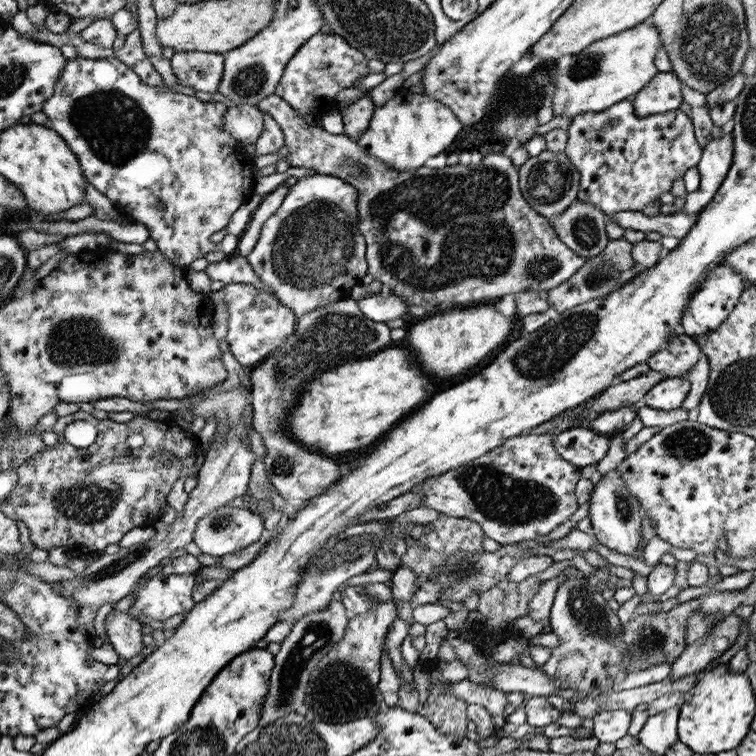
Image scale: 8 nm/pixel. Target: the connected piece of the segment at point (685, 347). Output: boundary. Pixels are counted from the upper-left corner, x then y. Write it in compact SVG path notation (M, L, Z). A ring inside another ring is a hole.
M681 335L672 340L668 348L654 355L648 362L650 369L668 377L684 377L701 358L701 349L695 339Z

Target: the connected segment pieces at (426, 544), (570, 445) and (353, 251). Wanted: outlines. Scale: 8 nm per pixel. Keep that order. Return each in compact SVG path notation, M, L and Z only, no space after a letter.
M441 515L433 522L430 522L429 531L418 539L419 544L406 544L406 552L400 560L400 567L408 567L412 569L416 576L421 580L424 577L432 575L434 567L440 567L444 560L456 554L458 551L464 551L464 554L476 554L478 551L484 551L485 534L482 527L473 520L466 518L454 518L446 515Z
M578 426L557 434L553 448L569 464L583 468L592 464L597 465L606 456L610 440L609 435Z
M316 174L298 178L296 184L288 187L288 192L284 198L281 206L272 214L268 220L264 223L261 229L260 237L253 249L253 251L246 256L248 263L252 265L256 276L260 281L264 282L266 286L269 286L276 298L280 299L282 305L294 310L297 317L304 316L311 311L315 311L316 308L324 307L326 304L334 303L344 298L351 296L351 291L354 290L355 286L366 282L366 274L368 272L368 243L367 237L364 236L363 230L360 229L360 211L359 211L359 189L355 185L351 185L348 181L345 181L343 177L337 177L327 174Z

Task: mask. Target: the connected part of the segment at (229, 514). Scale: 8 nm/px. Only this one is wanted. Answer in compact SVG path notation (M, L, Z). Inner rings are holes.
M226 505L199 520L199 524L195 528L193 541L198 545L202 553L221 557L254 544L262 536L263 530L264 522L261 513L251 511L246 506L240 508Z

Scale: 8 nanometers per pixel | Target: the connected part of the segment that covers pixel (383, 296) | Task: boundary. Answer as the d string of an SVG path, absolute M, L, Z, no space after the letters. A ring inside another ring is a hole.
M388 288L378 294L360 298L358 302L365 317L382 323L404 317L406 307L408 307L408 302L404 298L391 293Z

